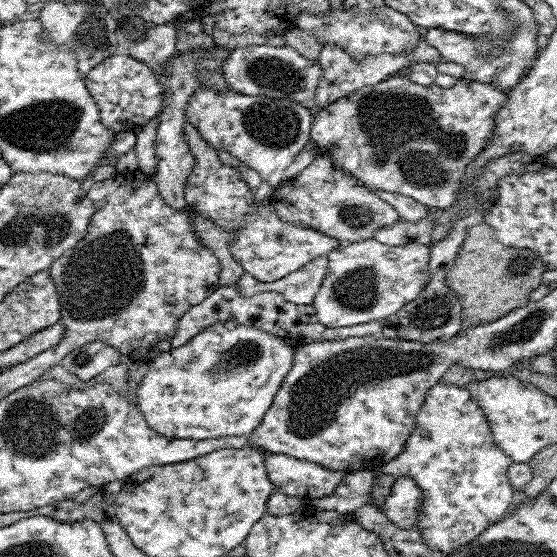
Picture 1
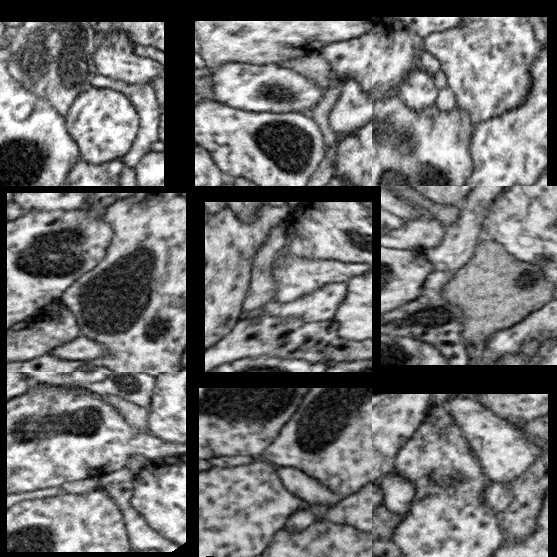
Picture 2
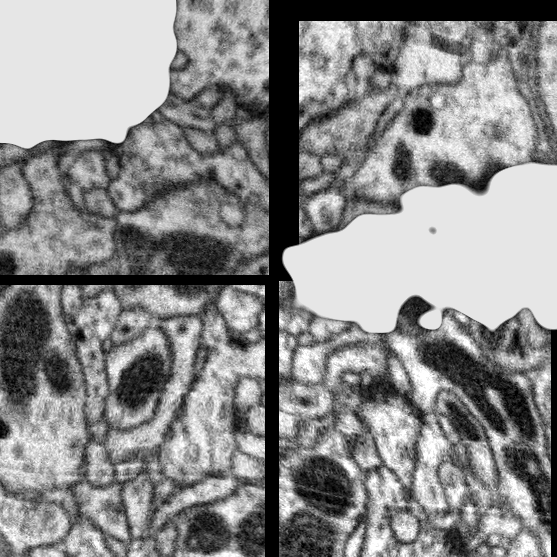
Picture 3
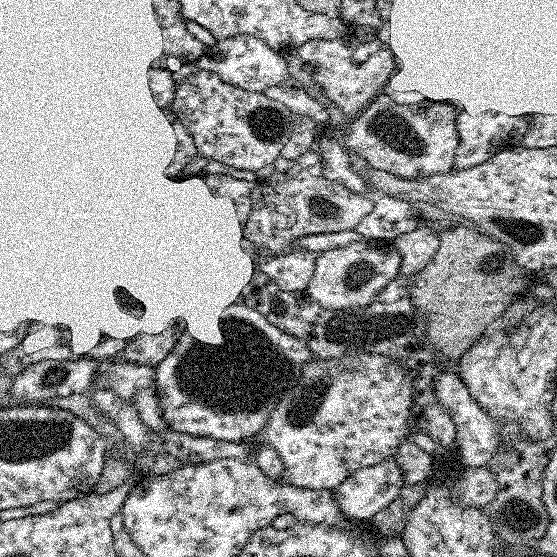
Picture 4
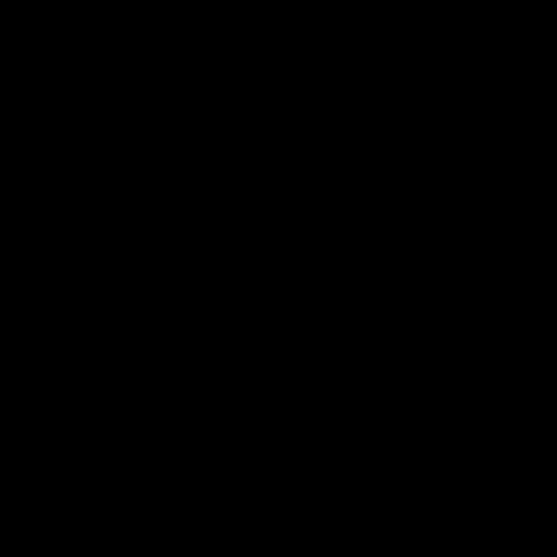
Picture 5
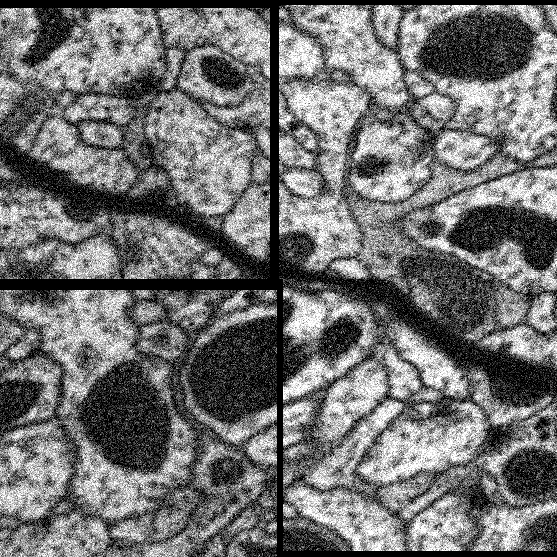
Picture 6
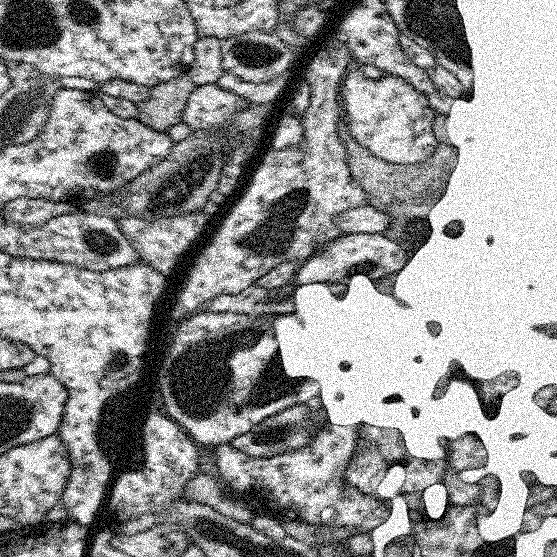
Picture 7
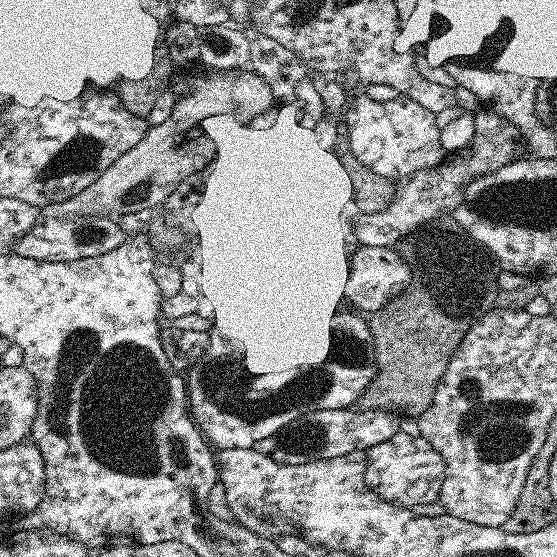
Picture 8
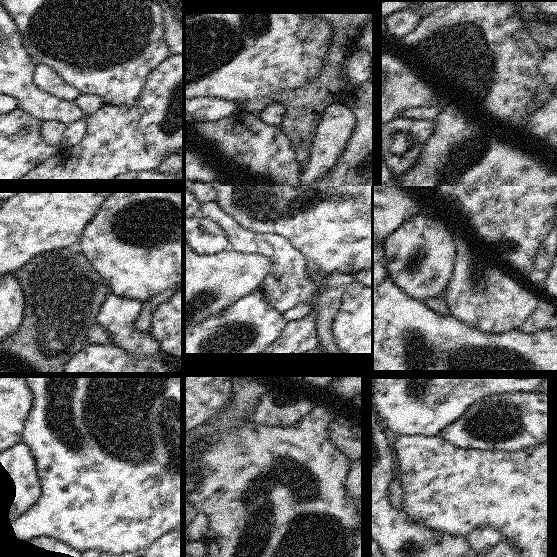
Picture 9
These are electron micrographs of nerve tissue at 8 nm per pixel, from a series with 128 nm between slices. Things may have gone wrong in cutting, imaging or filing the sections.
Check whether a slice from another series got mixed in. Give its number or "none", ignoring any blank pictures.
3

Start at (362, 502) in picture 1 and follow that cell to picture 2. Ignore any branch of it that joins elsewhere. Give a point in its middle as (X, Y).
(365, 510)

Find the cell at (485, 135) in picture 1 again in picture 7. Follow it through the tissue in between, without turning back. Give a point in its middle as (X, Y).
(392, 121)

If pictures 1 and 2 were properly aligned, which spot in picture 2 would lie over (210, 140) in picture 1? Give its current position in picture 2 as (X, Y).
(230, 156)

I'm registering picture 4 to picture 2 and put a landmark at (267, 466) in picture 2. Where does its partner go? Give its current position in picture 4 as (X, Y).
(252, 452)

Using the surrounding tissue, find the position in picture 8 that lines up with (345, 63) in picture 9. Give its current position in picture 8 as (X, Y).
(169, 36)

